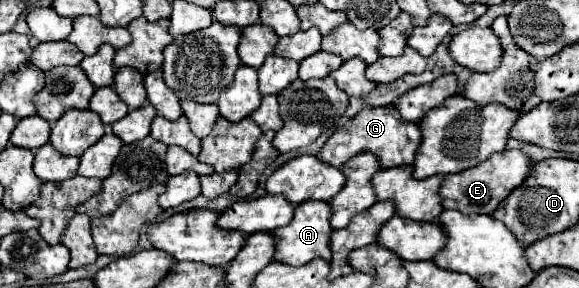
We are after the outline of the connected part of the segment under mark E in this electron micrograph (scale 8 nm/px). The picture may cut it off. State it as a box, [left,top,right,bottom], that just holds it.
[440,150,532,214]

